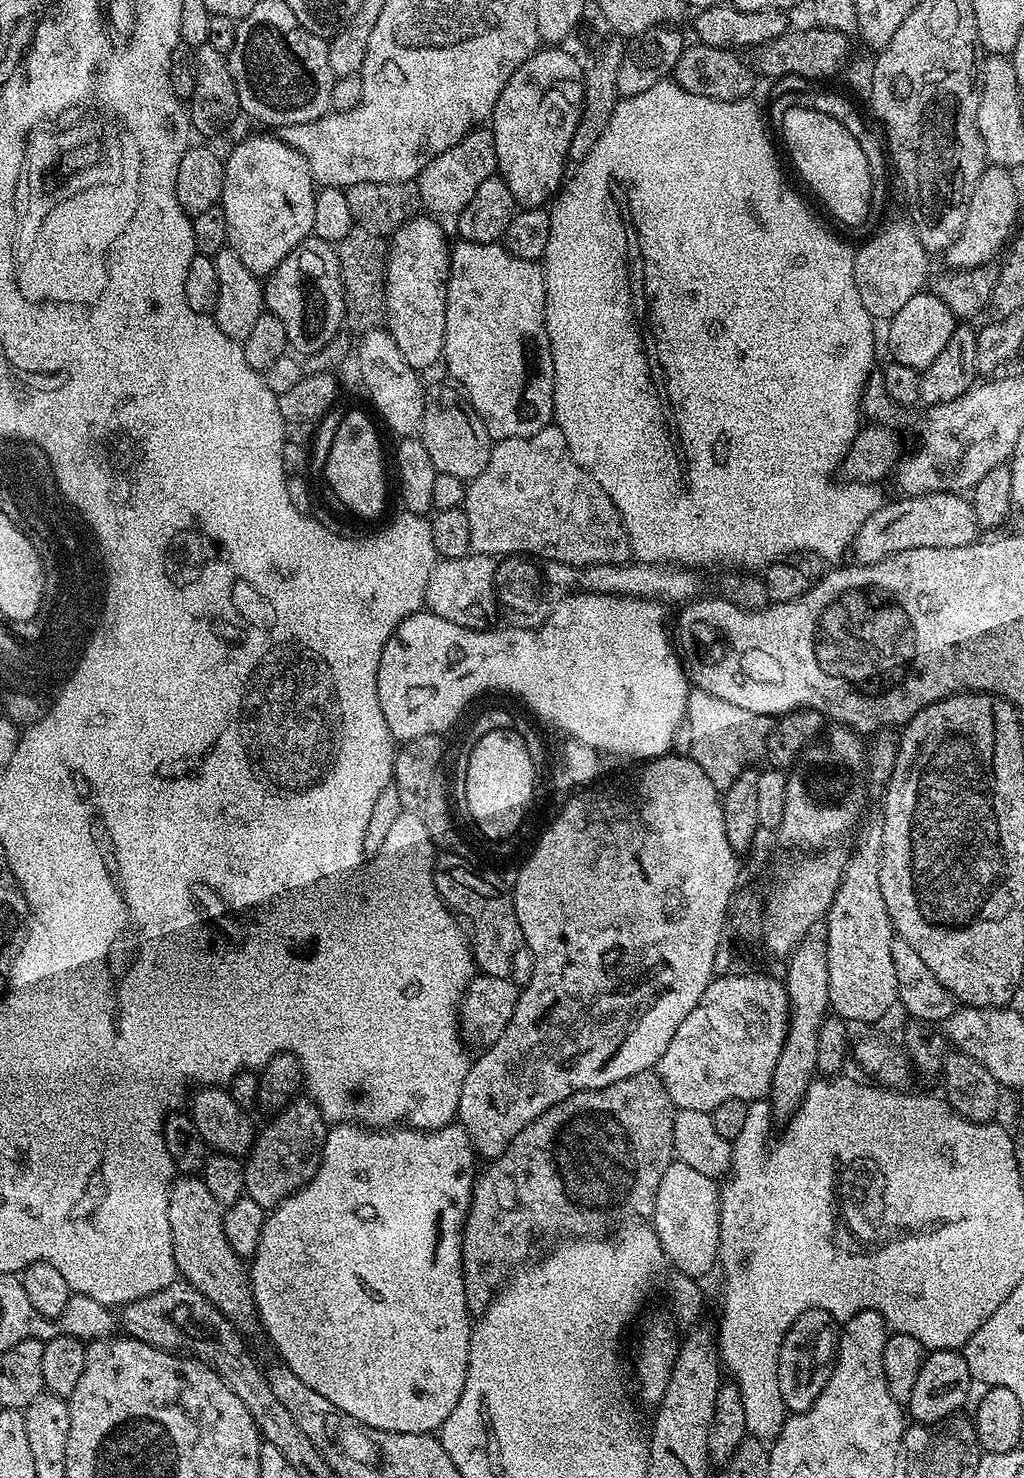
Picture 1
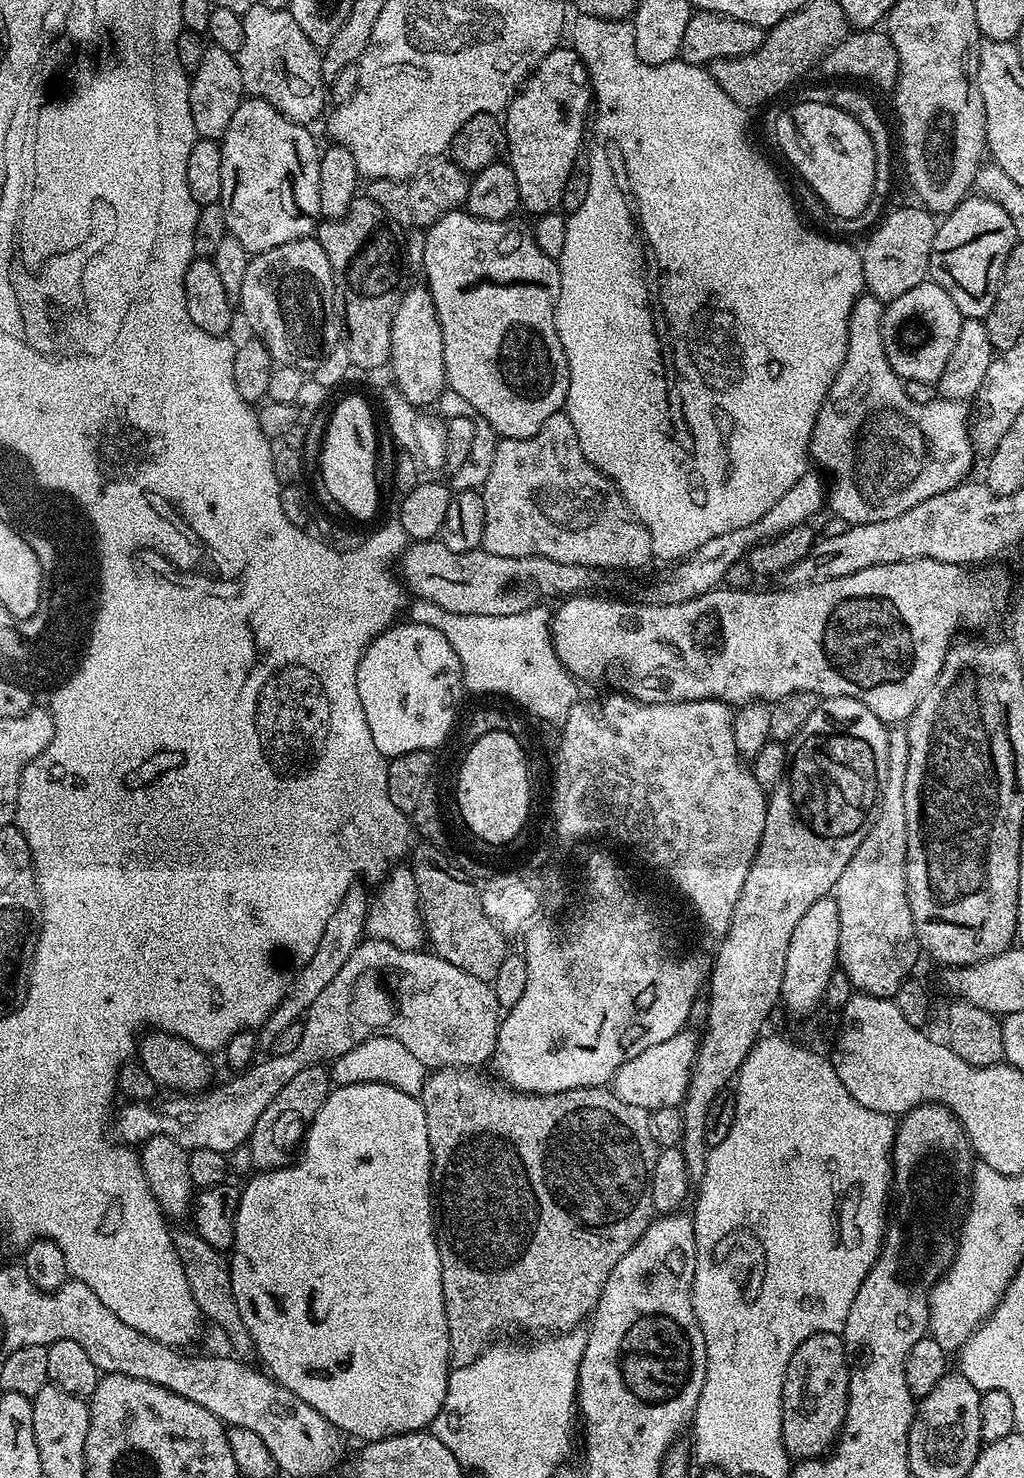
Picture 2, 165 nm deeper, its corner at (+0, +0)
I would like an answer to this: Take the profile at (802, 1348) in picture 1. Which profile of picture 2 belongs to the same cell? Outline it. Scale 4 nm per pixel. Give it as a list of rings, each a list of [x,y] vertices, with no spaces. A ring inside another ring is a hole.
[[[819,1332],[810,1338],[806,1338],[806,1342],[802,1342],[798,1346],[798,1350],[794,1350],[794,1354],[790,1358],[790,1366],[786,1366],[786,1374],[784,1375],[784,1385],[782,1386],[782,1434],[780,1439],[784,1445],[784,1449],[788,1451],[789,1457],[792,1458],[812,1458],[817,1454],[824,1454],[833,1447],[840,1435],[840,1427],[844,1425],[844,1411],[848,1405],[848,1381],[846,1379],[850,1364],[850,1357],[845,1349],[843,1339],[834,1332]]]

